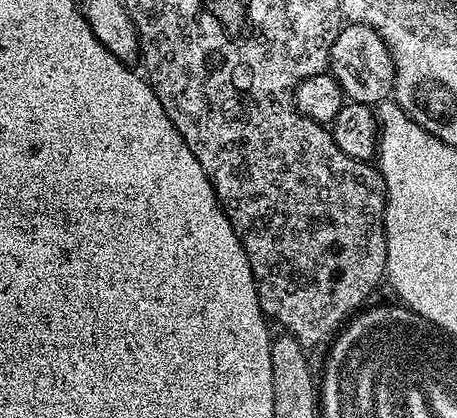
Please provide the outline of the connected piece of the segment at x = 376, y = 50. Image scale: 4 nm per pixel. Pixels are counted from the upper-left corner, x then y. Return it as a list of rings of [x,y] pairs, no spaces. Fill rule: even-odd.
[[[346,22],[331,45],[328,70],[339,81],[346,100],[376,105],[393,94],[395,64],[381,34],[365,23]]]

